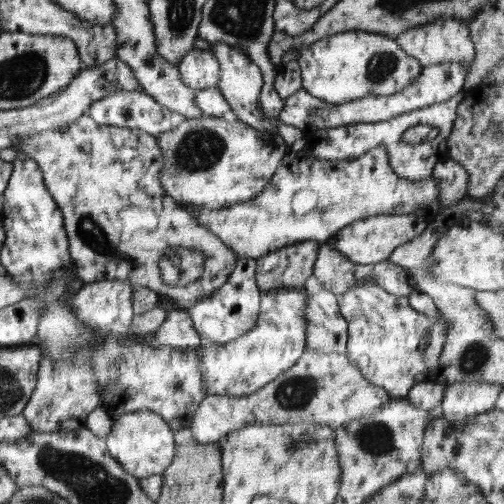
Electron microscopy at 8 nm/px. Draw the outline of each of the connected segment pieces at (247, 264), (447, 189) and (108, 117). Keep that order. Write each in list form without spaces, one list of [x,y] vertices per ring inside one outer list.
[[[253,258],[238,259],[226,284],[214,290],[212,296],[201,299],[193,308],[188,309],[195,331],[200,335],[202,342],[222,345],[238,339],[239,336],[256,327],[264,293],[260,291],[256,282],[256,261],[257,259]]]
[[[450,157],[440,159],[433,168],[433,177],[439,186],[439,199],[444,206],[453,205],[467,197],[469,174]]]
[[[133,90],[132,92],[115,92],[101,99],[95,100],[88,110],[88,114],[101,125],[139,128],[148,131],[152,136],[158,136],[163,132],[175,129],[187,118],[179,112],[172,112],[169,108],[158,104],[149,94],[143,90]]]

